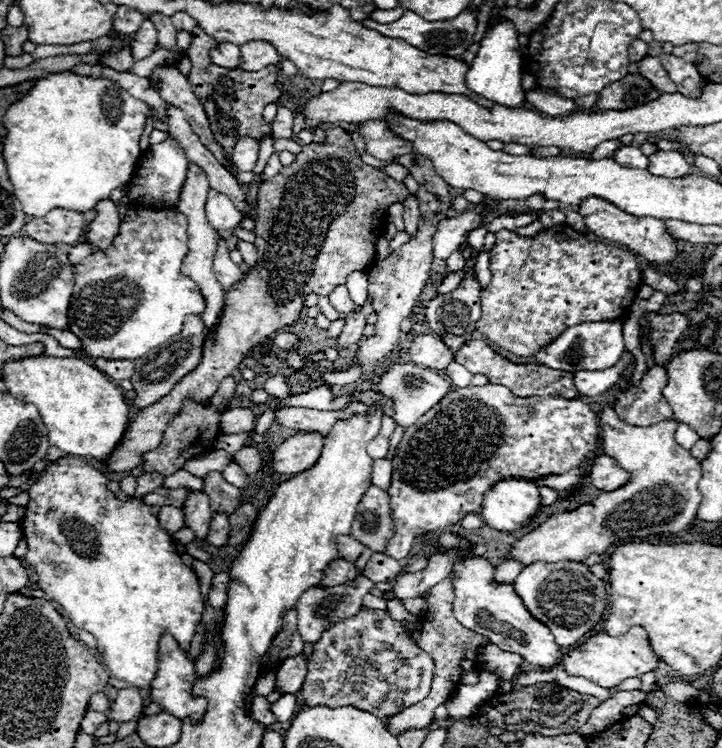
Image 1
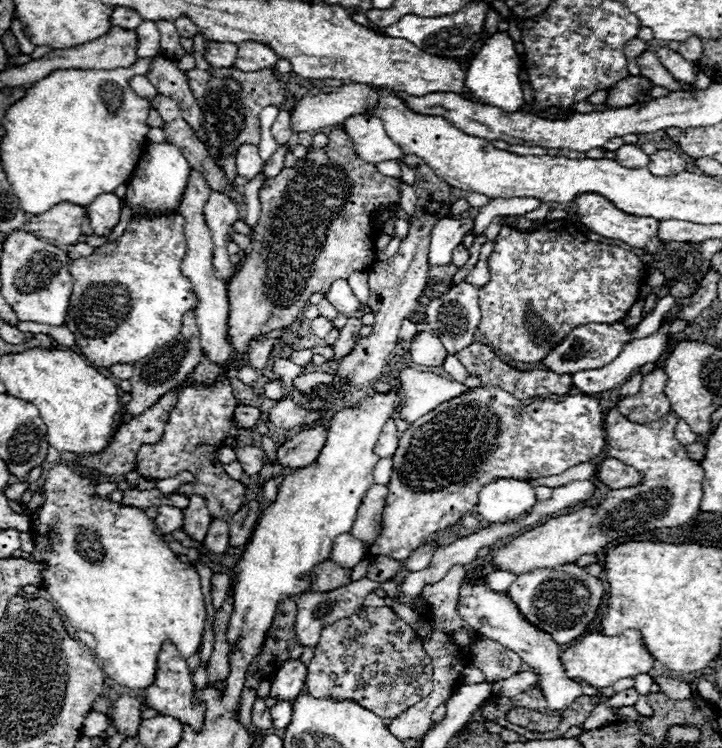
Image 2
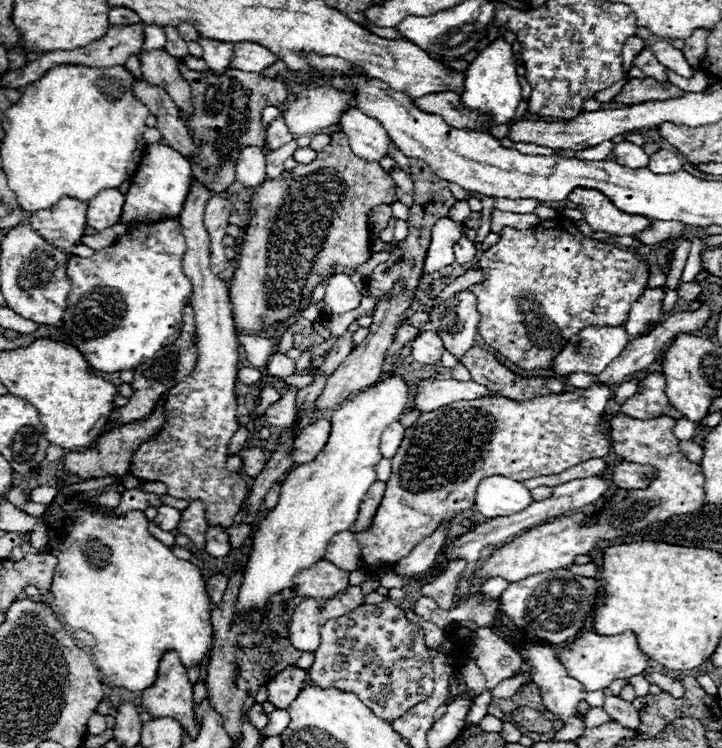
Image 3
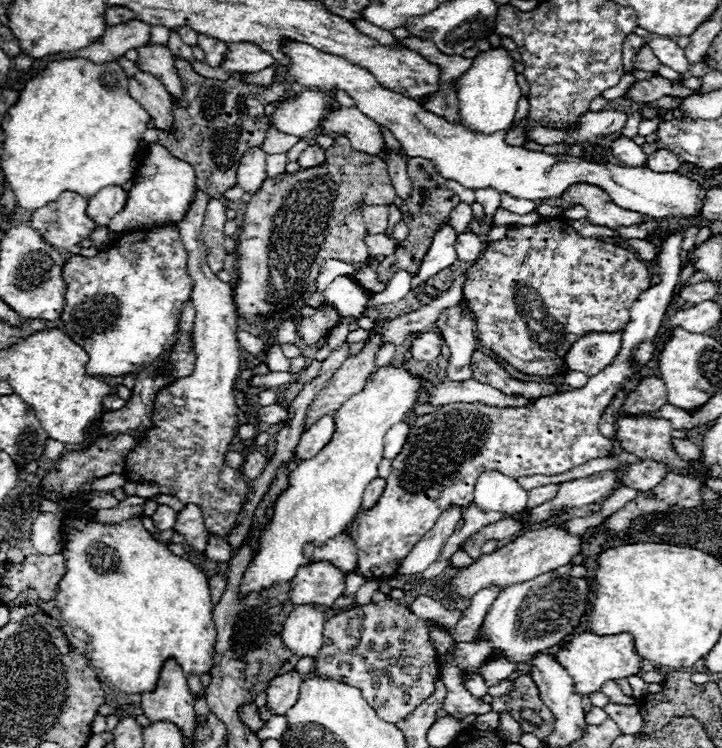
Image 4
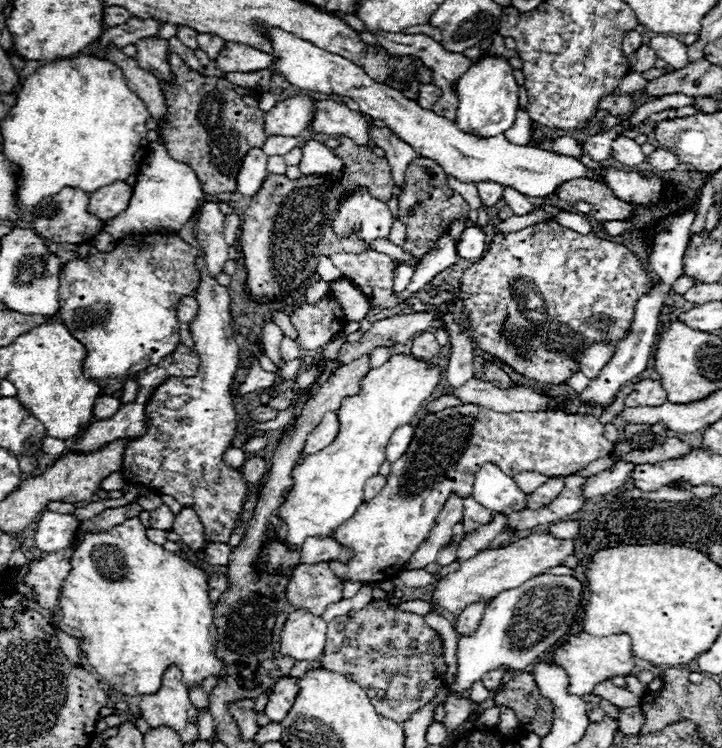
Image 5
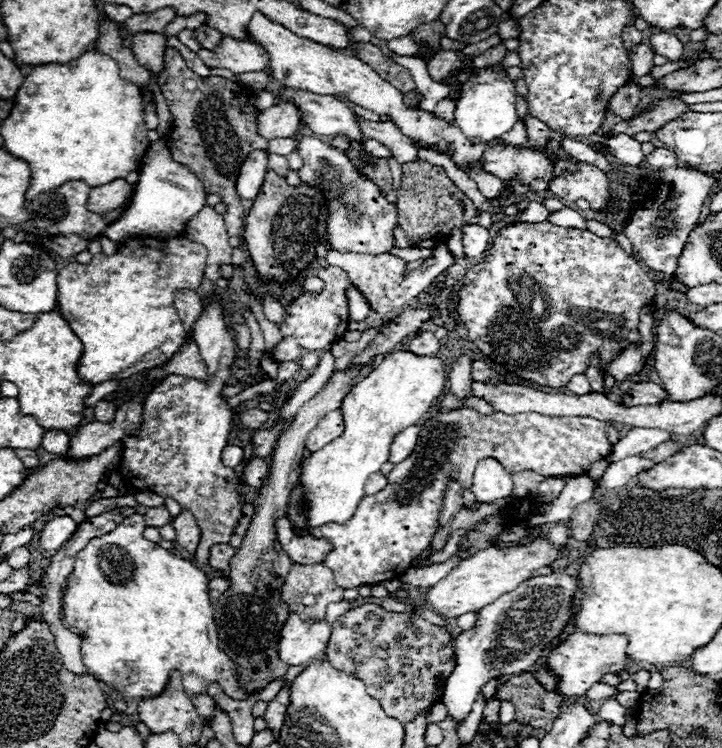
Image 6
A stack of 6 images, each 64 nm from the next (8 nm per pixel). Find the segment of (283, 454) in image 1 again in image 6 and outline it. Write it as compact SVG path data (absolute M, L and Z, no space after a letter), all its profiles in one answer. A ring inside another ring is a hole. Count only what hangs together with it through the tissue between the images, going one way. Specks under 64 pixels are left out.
M332 410L328 412L320 424L308 434L306 440L306 450L308 452L316 452L320 448L324 448L328 442L332 442L334 438L338 438L344 432L344 422L342 422L342 412L340 410Z

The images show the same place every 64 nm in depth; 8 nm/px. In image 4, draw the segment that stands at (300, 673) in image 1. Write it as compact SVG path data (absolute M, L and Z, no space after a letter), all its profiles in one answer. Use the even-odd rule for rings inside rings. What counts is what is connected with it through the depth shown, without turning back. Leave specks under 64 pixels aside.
M296 670L286 672L284 676L276 676L272 684L268 684L268 708L272 708L274 714L286 714L288 708L294 706L300 694L300 684L304 682L304 676Z

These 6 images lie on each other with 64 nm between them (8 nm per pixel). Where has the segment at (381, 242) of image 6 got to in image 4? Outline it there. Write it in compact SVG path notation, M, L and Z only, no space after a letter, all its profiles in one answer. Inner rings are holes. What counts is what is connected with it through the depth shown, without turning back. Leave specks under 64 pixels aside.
M308 146L298 158L300 168L310 168L310 166L316 166L316 164L322 164L322 162L324 162L324 150L318 148L318 146ZM362 206L362 216L368 234L384 234L388 226L388 206Z

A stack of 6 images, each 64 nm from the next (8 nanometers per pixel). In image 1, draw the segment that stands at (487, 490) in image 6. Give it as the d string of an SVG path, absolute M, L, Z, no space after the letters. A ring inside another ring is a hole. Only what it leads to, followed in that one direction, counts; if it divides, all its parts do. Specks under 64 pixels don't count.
M508 478L494 484L482 504L482 520L504 534L514 534L534 520L540 508L538 486L530 480Z

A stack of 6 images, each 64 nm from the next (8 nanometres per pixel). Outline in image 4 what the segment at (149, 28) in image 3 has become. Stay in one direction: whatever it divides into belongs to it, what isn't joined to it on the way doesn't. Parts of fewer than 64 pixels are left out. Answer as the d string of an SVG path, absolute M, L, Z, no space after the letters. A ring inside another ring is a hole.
M152 26L152 34L150 34L150 42L148 44L166 44L168 36L170 36L170 28Z

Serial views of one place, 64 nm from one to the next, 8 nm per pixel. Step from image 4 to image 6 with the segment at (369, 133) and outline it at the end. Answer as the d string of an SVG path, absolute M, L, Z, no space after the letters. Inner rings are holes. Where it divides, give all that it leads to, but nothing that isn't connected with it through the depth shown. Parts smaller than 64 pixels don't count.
M296 88L284 90L284 100L296 102L302 110L304 124L322 136L348 136L350 140L362 142L362 132L356 122L356 114L338 98L318 96L312 92L300 92Z

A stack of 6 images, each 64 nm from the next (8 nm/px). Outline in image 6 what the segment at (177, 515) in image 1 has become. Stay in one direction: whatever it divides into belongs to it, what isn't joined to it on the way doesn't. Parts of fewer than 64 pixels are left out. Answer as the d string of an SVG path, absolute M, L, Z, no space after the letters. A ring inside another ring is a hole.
M158 506L158 508L148 508L146 512L146 526L154 526L154 528L162 528L166 524L170 524L174 518L170 516L170 512L166 510L166 506Z

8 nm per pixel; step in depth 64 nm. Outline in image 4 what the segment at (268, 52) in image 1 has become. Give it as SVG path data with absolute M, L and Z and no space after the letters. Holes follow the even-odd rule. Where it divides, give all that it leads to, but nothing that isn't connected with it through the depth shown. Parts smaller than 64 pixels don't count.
M240 42L240 44L230 44L228 48L230 48L228 60L224 60L224 64L222 64L222 68L226 72L254 74L254 72L260 72L274 64L274 58L256 44Z

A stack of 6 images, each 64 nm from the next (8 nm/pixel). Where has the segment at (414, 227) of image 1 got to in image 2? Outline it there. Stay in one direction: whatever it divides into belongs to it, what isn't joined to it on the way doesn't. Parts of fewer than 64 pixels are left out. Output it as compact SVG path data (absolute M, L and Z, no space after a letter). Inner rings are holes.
M402 184L402 200L398 204L410 216L410 222L412 222L414 220L414 212L416 212L416 194L414 194L412 186Z

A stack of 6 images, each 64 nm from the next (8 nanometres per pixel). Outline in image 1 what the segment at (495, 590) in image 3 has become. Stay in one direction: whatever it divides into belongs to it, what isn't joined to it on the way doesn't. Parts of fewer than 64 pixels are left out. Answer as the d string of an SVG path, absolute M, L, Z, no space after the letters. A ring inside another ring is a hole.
M502 560L496 570L496 580L498 582L514 582L516 576L520 574L520 570L524 570L524 564L520 564L518 560Z

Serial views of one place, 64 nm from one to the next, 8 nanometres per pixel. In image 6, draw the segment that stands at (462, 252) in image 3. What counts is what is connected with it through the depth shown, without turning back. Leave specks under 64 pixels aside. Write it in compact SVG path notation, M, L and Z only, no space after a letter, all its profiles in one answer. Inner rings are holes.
M466 224L462 228L462 246L468 258L482 258L490 246L490 234L478 224Z

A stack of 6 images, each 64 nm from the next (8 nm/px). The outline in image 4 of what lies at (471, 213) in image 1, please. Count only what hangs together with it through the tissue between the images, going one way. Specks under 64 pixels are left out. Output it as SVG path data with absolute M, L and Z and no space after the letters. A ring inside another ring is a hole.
M442 224L438 228L438 232L434 234L434 242L428 250L428 256L424 258L424 264L420 266L420 272L412 278L412 288L420 286L430 276L434 276L436 272L440 272L456 262L456 256L454 256L456 238L458 238L458 234L454 232L454 228L450 224Z

